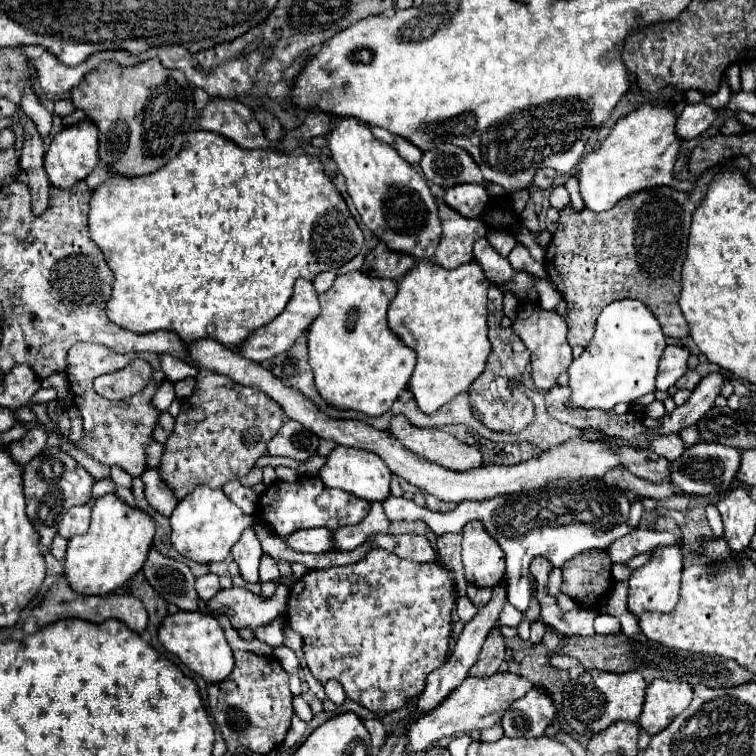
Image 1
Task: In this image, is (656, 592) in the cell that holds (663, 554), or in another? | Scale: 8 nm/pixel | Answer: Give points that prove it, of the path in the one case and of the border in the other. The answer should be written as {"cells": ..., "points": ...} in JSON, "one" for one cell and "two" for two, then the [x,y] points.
{"cells":"one","points":[[659,572]]}

